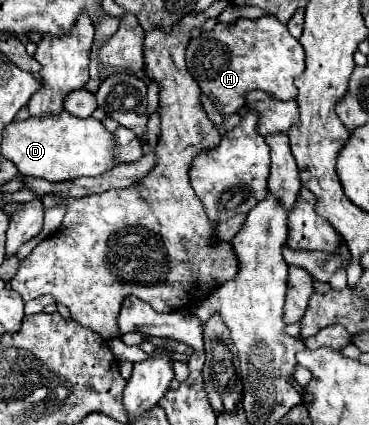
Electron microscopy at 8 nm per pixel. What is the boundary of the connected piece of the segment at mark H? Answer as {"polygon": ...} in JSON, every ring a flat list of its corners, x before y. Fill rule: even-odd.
{"polygon":[[263,16,257,20,239,18,233,24,217,22,213,30,193,36,187,46,187,68,191,76,197,80,201,92,213,100,217,112,221,116,227,116,239,112,245,106,245,94,249,90,263,90,269,92,271,96,277,96,279,100,295,100,297,88,293,80,305,70,305,52,299,40,289,36,287,26,281,24,275,16]]}

